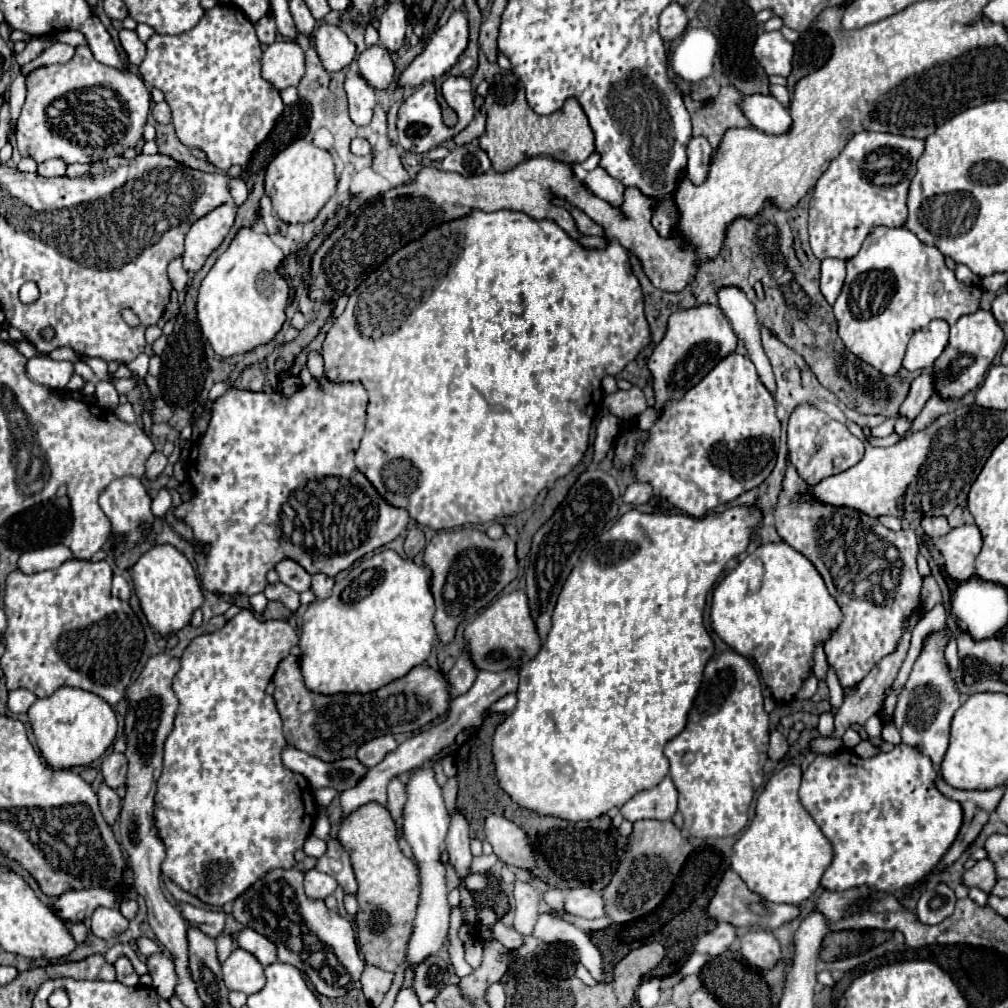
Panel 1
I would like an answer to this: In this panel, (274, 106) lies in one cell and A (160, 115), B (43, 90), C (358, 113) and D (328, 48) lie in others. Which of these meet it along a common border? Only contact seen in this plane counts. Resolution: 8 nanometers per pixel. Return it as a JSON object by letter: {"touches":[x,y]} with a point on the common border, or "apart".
{"A":{"touches":[170,110]},"B":{"touches":[142,79]},"C":"apart","D":"apart"}

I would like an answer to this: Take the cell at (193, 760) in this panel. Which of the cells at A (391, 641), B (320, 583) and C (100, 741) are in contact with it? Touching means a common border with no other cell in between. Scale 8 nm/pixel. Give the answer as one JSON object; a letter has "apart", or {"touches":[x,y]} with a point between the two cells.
{"A":{"touches":[298,635]},"B":"apart","C":"apart"}

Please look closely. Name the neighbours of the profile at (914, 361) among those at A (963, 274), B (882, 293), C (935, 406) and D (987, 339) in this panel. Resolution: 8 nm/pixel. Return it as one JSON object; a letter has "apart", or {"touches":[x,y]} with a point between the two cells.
{"A":"apart","B":{"touches":[917,331]},"C":"apart","D":{"touches":[943,349]}}

